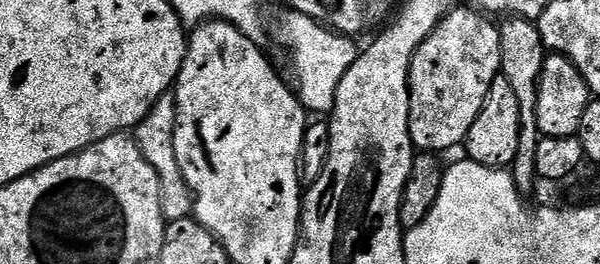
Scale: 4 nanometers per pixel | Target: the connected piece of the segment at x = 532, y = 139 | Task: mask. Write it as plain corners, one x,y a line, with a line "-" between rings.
512,16
500,23
501,32
501,73
500,77
508,80
511,89
515,91
515,100
519,100
519,152
515,156
511,167
511,173
517,191
523,196
529,196
533,185
539,182
537,169
535,168
535,148
543,137
537,129
537,85
541,79
541,68
545,63
547,51
543,40
539,36
536,25
525,18
514,18

